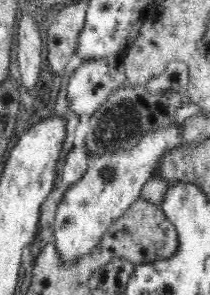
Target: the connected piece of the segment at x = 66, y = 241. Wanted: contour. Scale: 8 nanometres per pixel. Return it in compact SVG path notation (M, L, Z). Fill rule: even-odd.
M180 123L146 131L132 150L122 150L106 156L91 156L84 176L67 187L55 212L53 236L62 259L71 261L87 254L102 238L111 222L119 218L136 198L142 187L150 180L151 172L162 154L178 147L182 138Z

